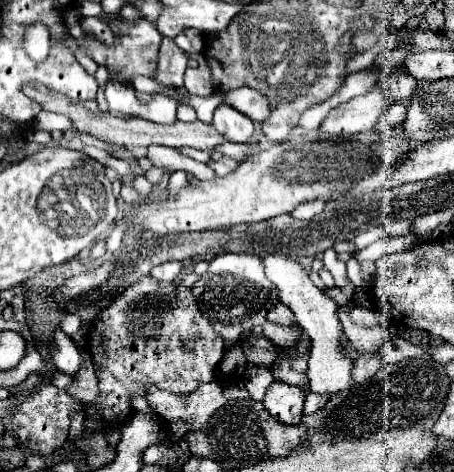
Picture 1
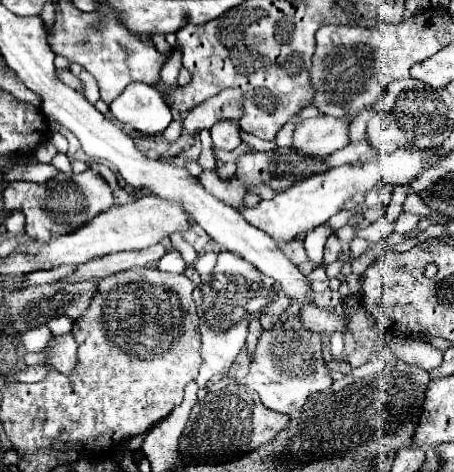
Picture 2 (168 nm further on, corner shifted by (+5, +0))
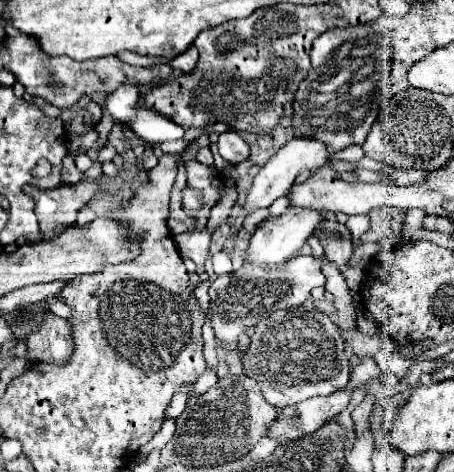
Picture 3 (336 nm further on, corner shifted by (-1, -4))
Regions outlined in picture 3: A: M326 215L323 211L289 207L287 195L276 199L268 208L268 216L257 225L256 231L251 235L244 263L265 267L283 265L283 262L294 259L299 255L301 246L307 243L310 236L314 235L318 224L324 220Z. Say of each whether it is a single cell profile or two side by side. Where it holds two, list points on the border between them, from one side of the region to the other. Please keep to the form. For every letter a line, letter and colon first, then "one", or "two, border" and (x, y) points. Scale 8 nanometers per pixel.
A: two, border (288, 206), (281, 215), (264, 221)

